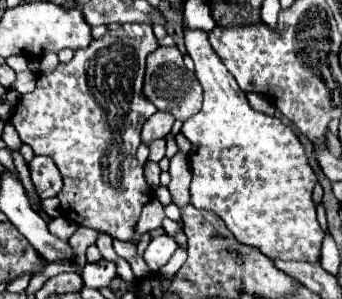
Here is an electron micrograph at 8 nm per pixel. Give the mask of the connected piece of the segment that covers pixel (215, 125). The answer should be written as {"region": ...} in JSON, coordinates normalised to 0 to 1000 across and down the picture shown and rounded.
{"region":[[[561,97],[538,110],[538,137],[544,137],[544,171],[561,191],[567,217],[573,217],[573,258],[585,271],[585,284],[596,291],[596,351],[591,365],[556,391],[538,418],[532,418],[532,445],[544,452],[544,465],[561,478],[561,498],[550,512],[550,538],[556,538],[556,572],[561,572],[561,612],[556,612],[556,679],[573,699],[596,699],[596,706],[620,706],[637,726],[655,732],[655,746],[667,753],[667,766],[684,779],[684,793],[719,819],[737,819],[749,833],[760,833],[772,853],[784,853],[789,866],[825,866],[825,873],[901,873],[901,880],[936,880],[936,853],[942,853],[942,799],[947,799],[947,773],[924,732],[924,692],[912,672],[912,632],[924,619],[924,585],[912,572],[912,559],[901,552],[901,525],[889,512],[889,492],[877,485],[865,445],[830,418],[813,391],[789,391],[778,378],[743,371],[725,338],[719,338],[719,311],[708,298],[696,298],[696,278],[684,271],[684,258],[667,244],[667,231],[655,224],[655,211],[637,197],[637,184],[620,171],[614,144],[608,144],[608,117],[585,97]]]}

